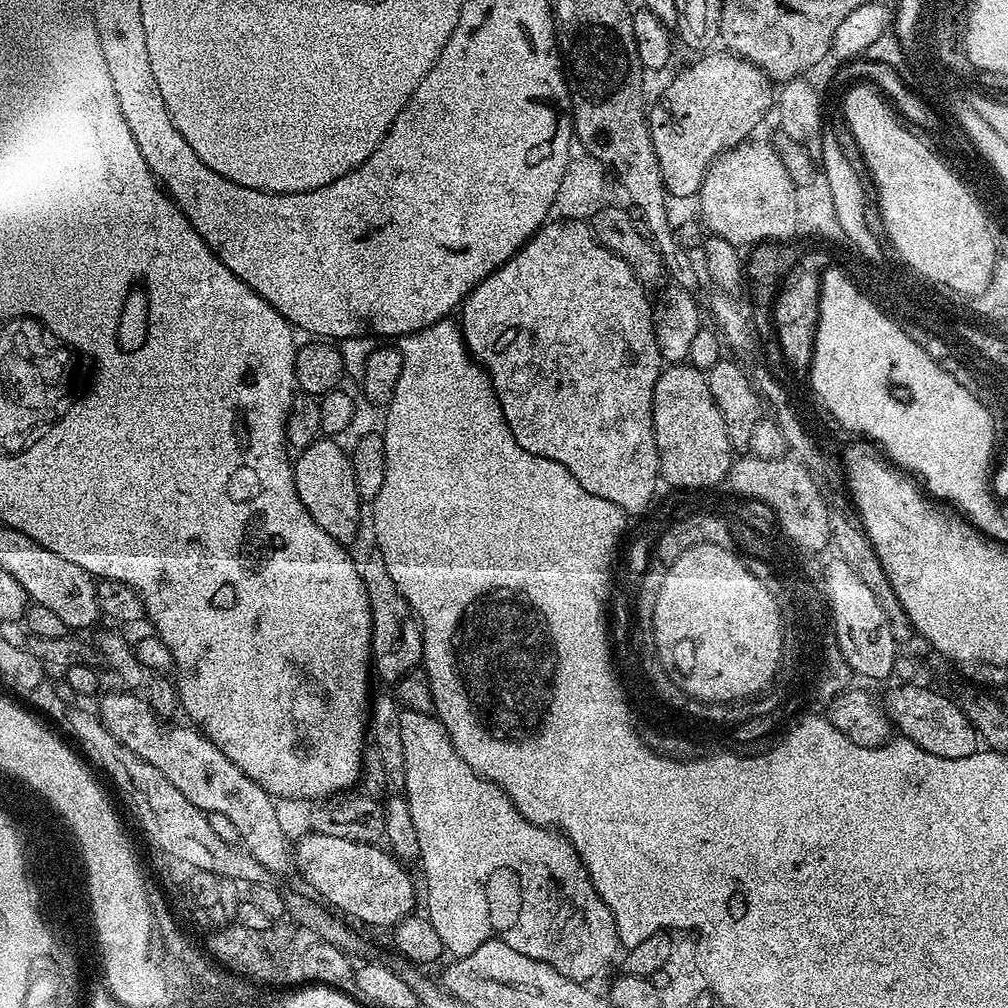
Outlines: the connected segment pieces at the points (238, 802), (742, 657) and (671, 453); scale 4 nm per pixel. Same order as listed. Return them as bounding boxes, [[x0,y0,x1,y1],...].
[[98,690,294,878],[656,544,780,700],[652,362,733,485]]

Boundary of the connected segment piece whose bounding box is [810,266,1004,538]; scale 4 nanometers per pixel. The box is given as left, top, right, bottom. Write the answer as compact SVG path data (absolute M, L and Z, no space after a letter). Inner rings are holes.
M829 266L820 278L820 321L810 369L811 391L847 432L858 434L860 438L867 437L883 449L893 464L919 478L937 501L947 502L961 513L964 511L968 515L967 523L973 529L986 536L998 537L1004 531L1004 523L998 504L988 500L986 486L988 443L994 442L994 429L988 428L986 406L956 382L918 342L892 328L872 304L854 298L849 280L844 280L840 271L839 267Z

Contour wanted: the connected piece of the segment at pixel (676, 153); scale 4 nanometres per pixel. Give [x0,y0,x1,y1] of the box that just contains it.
[647,50,774,200]

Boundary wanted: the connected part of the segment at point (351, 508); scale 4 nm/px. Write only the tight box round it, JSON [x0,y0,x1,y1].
[292,438,362,545]

